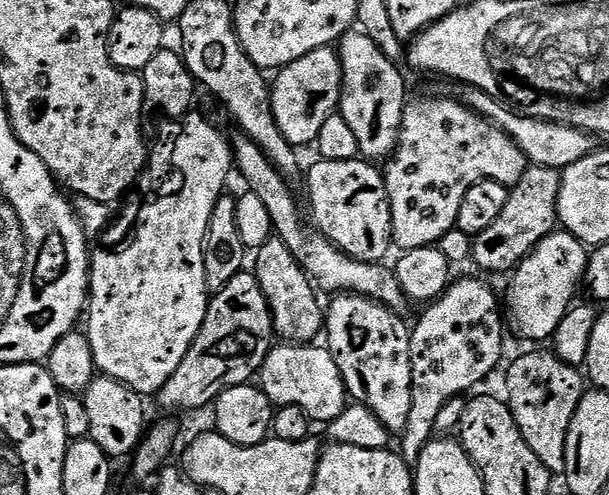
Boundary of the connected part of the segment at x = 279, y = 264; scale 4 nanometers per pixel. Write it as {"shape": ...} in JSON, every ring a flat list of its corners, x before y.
{"shape":[[274,235,263,245,262,248,255,250,256,269,254,275,258,279,258,283,262,287,264,294,268,299,268,309,272,312,272,327,277,334,280,333,285,342,288,343,312,343,317,340,316,336,325,332,325,306,320,306,320,301,316,298,317,290,314,288,314,282,309,277,308,272,298,263,298,259,294,257,290,251,290,247,286,245,283,238]]}

